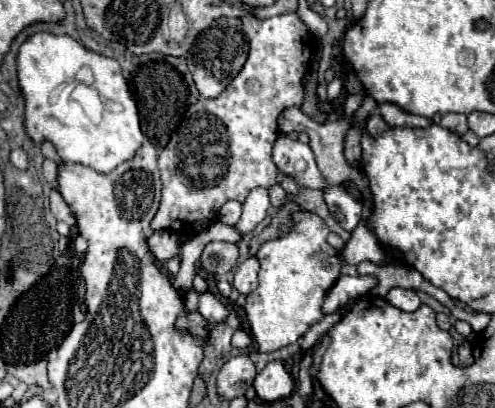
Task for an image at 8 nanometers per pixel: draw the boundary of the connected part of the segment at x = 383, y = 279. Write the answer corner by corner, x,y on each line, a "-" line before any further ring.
362,261
358,265
359,275
374,275
378,279
376,287
372,287
372,293
378,297
384,297
392,287
404,287
404,289
422,289
428,295
436,297
440,303
444,303
444,291
440,287
434,287
428,283
416,269
406,265
374,265
370,261

